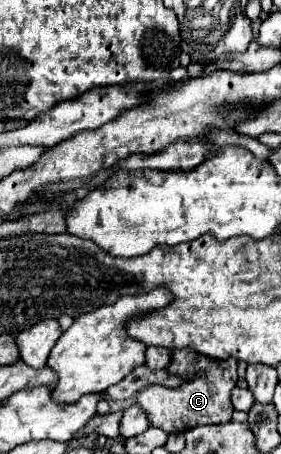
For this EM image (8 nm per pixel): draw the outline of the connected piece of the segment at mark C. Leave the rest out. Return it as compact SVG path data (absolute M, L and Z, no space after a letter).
M176 349L172 353L172 365L168 373L182 377L186 373L198 373L198 377L194 381L182 383L178 389L150 385L138 393L136 403L146 413L152 427L158 427L166 433L184 433L196 425L222 425L230 421L230 415L234 411L230 403L230 391L236 387L238 381L234 359L214 363L212 359L202 357L200 353L194 353L190 349Z

